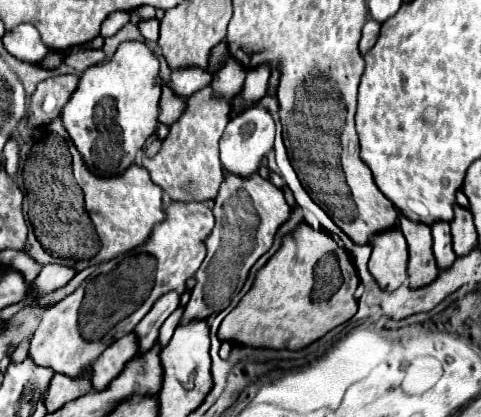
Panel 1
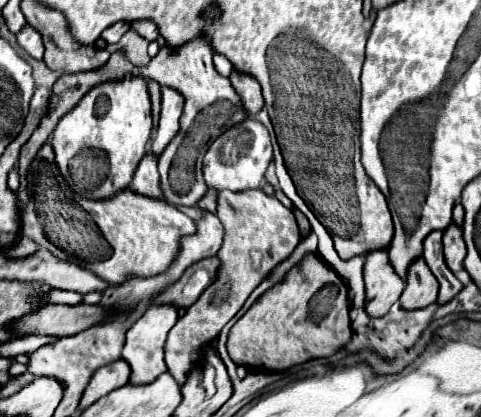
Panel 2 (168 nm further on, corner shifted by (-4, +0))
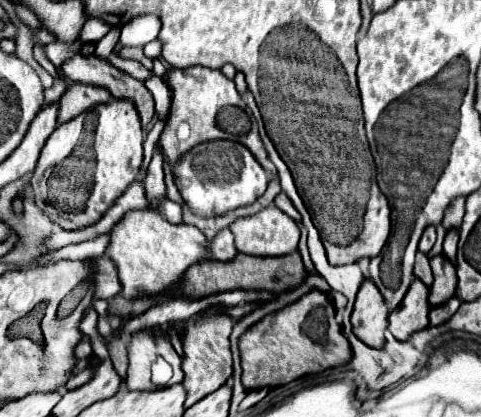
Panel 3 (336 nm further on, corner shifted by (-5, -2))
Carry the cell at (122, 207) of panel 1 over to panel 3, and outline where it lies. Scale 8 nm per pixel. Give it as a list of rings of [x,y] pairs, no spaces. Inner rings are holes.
[[[130,210],[111,230],[107,254],[117,264],[123,298],[161,298],[183,280],[189,266],[209,258],[209,240],[199,228],[169,224],[159,212]]]

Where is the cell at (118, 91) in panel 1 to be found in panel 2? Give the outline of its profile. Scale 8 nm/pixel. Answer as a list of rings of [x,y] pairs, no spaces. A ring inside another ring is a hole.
[[[126,76],[98,84],[60,118],[52,134],[56,164],[76,192],[96,200],[108,198],[132,182],[134,170],[146,154],[152,126],[148,80]]]

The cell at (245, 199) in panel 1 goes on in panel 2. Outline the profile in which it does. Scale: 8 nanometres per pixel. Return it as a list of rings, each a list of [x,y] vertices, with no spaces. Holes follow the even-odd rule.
[[[260,188],[244,192],[222,190],[218,194],[216,214],[224,226],[224,244],[218,252],[220,266],[216,280],[174,324],[166,340],[166,366],[178,384],[184,382],[184,374],[190,364],[200,358],[200,348],[220,334],[224,324],[244,306],[250,292],[278,262],[288,258],[300,242],[300,230],[292,210],[286,208],[276,196],[268,196]]]

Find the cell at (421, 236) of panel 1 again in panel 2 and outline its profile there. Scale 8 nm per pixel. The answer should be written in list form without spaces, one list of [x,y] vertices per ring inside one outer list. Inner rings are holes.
[[[416,258],[408,266],[406,288],[404,294],[400,296],[400,302],[406,310],[414,310],[420,306],[428,306],[428,302],[436,302],[436,298],[438,298],[438,280],[434,278],[424,258]]]

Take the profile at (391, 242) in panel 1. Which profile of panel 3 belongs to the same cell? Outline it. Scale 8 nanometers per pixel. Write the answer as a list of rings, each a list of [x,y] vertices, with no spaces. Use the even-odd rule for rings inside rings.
[[[367,278],[357,292],[357,300],[351,314],[353,334],[367,346],[381,350],[385,346],[389,306],[381,300],[377,286]]]

